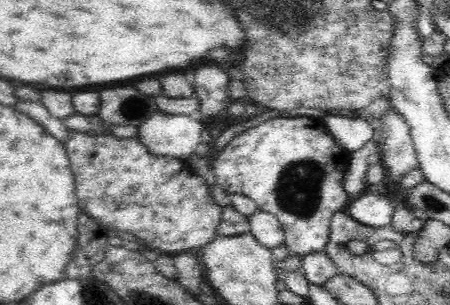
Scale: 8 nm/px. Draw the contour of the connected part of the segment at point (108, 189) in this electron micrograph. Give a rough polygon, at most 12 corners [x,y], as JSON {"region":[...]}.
{"region":[[68,127],[78,207],[161,254],[222,207],[188,161]]}

